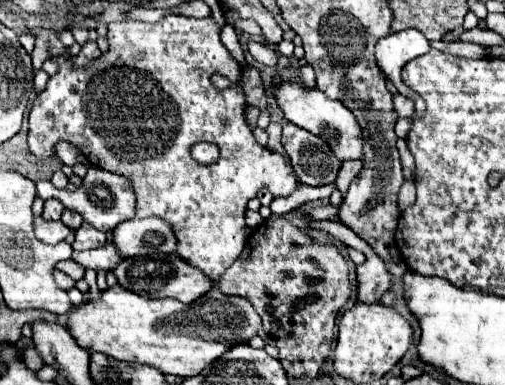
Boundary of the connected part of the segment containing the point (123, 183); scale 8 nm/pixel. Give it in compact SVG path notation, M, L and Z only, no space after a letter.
M90 167L86 177L84 177L82 187L72 191L72 193L66 191L66 189L56 189L50 181L38 181L36 191L44 201L52 199L52 197L62 201L66 209L72 209L72 211L80 213L84 219L88 219L96 229L100 229L104 233L114 231L114 227L118 223L124 223L124 221L128 221L136 215L136 209L134 209L136 207L136 195L134 195L134 189L132 189L130 181L124 179L124 177L118 177L110 171L104 171L100 167Z

